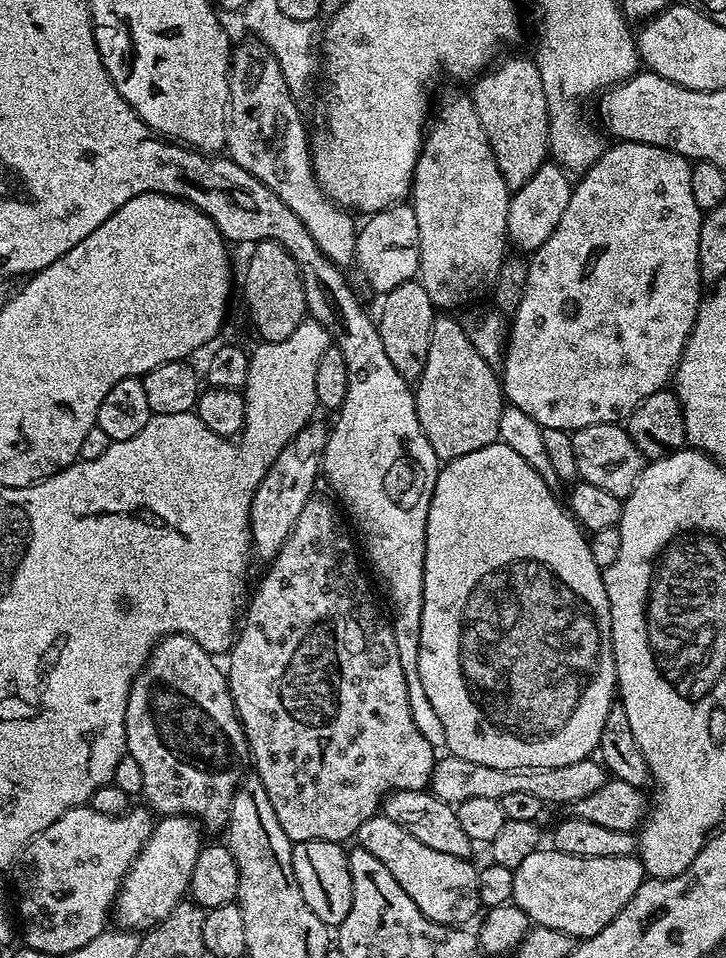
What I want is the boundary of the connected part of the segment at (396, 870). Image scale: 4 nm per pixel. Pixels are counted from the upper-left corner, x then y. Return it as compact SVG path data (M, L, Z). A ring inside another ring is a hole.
M383 814L362 822L355 839L359 847L370 850L370 854L374 854L374 858L378 858L378 862L382 862L390 874L394 874L394 882L398 882L398 886L402 886L402 890L414 898L418 910L422 910L428 920L433 920L435 924L464 926L467 920L477 919L482 905L476 885L478 868L471 864L471 859L442 854L442 850L430 850L430 846L418 842L414 834L410 834L398 822L390 822L390 818Z

